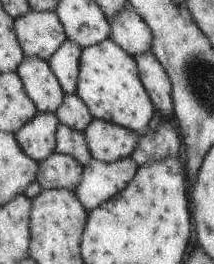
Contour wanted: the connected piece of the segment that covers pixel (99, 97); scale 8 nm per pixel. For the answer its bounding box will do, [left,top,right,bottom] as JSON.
[77,38,155,134]

